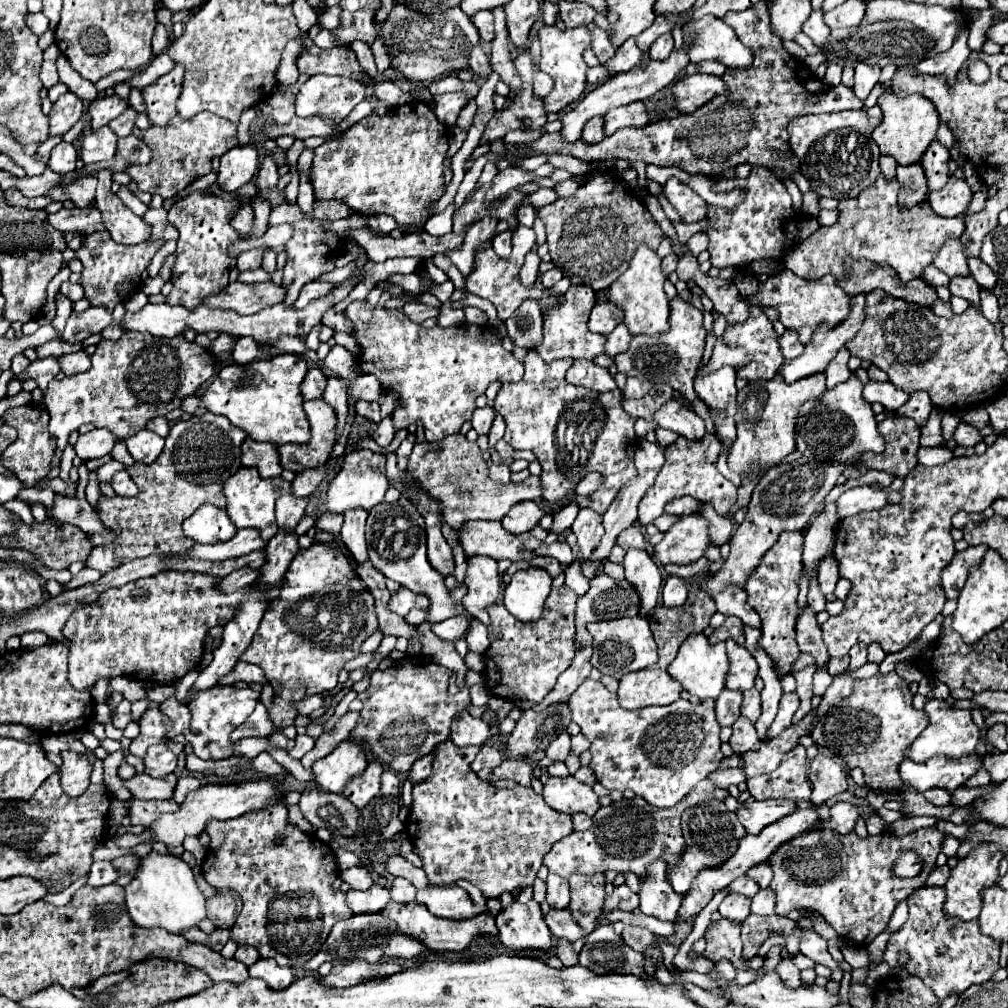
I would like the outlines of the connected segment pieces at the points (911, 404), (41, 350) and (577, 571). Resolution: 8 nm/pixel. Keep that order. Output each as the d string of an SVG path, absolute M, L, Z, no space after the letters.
M917 392L917 394L911 394L911 398L905 402L905 406L901 406L901 410L897 410L897 414L905 414L905 416L913 418L919 426L923 426L929 418L931 410L933 410L933 404L929 400L929 394Z
M53 338L53 340L45 342L43 346L39 346L37 354L39 354L39 358L45 358L45 356L61 356L61 354L69 354L69 352L79 352L79 350L83 350L81 342L71 344L61 338Z
M573 544L573 554L579 558L579 562L565 568L565 586L569 586L577 596L581 596L581 594L585 594L589 590L589 580L581 574L581 566L585 564L585 560L581 558L581 554L577 554L575 544Z

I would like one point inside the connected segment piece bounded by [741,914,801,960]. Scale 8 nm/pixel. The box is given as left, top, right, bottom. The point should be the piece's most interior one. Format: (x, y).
(756, 929)

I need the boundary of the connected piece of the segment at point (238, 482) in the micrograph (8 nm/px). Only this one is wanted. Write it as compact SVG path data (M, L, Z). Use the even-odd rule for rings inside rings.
M241 466L233 476L225 480L225 486L223 486L223 494L227 498L227 514L237 528L257 528L261 532L261 538L269 542L269 538L277 534L275 500L285 492L289 492L289 488L291 488L291 482L283 480L281 476L263 480L253 466L251 468Z

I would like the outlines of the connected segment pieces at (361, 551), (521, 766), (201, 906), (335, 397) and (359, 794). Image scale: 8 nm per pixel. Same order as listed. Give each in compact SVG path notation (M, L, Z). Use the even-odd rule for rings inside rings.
M353 508L343 512L343 528L341 528L341 540L353 554L357 562L367 560L367 542L365 542L365 520L367 510L365 508Z
M503 760L501 766L489 770L489 782L515 780L521 786L529 786L531 784L531 772L533 772L533 768L525 760Z
M155 850L139 858L139 870L125 886L125 900L133 922L141 928L165 928L177 934L179 930L197 926L197 922L207 918L205 896L199 892L189 864L177 856Z
M329 376L323 398L337 410L337 420L339 420L337 434L341 436L343 426L345 426L345 418L347 418L347 382L343 378Z
M371 760L365 768L363 774L351 778L345 788L343 788L343 796L347 800L351 800L359 810L365 808L377 794L379 794L379 786L381 786L381 774L383 774L383 766L377 760Z

